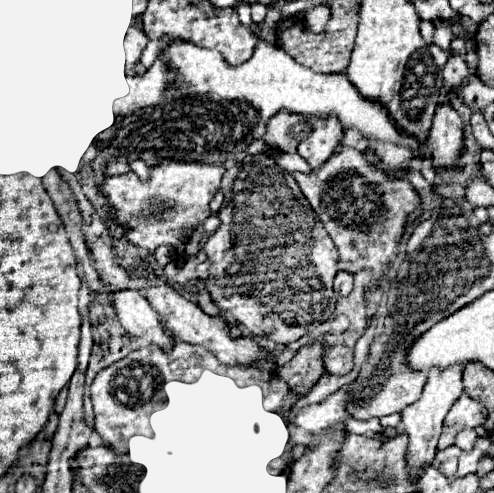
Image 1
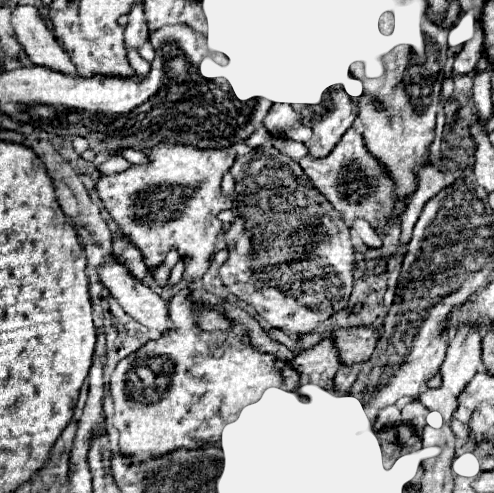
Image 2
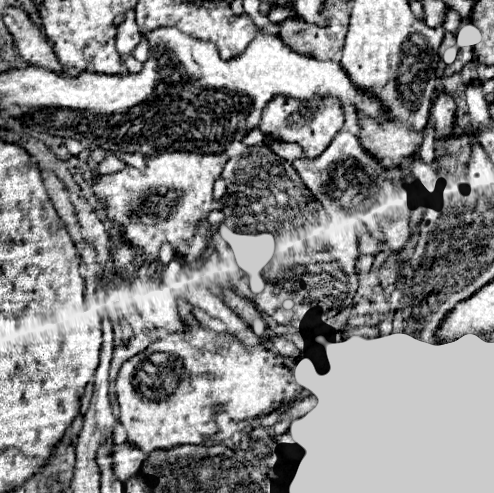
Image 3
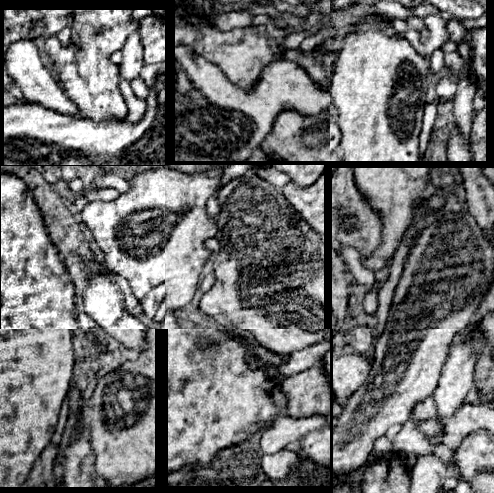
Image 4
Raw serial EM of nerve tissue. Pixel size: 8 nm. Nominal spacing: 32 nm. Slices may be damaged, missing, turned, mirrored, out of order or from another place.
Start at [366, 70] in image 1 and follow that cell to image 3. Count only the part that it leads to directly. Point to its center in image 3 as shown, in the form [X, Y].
[388, 51]

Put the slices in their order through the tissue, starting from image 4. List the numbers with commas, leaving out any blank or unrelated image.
4, 2, 3, 1

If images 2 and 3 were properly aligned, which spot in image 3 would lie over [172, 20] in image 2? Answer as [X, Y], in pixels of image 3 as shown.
[165, 22]

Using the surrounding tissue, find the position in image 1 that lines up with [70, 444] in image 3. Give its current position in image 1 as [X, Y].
[44, 449]

